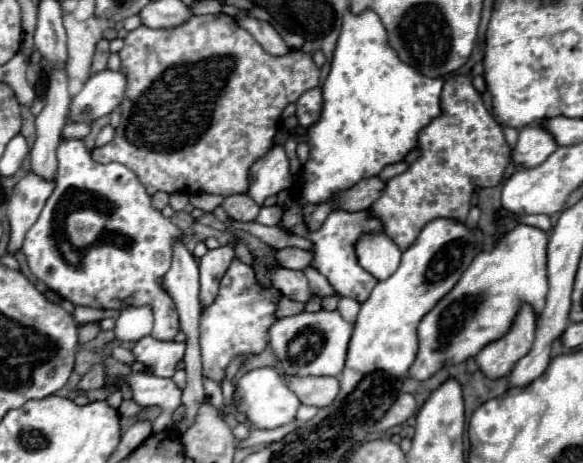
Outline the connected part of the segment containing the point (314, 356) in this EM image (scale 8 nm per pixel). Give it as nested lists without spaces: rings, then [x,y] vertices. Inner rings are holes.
[[[320,309],[316,313],[302,311],[298,315],[280,317],[268,329],[268,339],[274,355],[280,359],[286,373],[296,375],[340,375],[346,359],[352,323],[344,321],[340,311]]]

